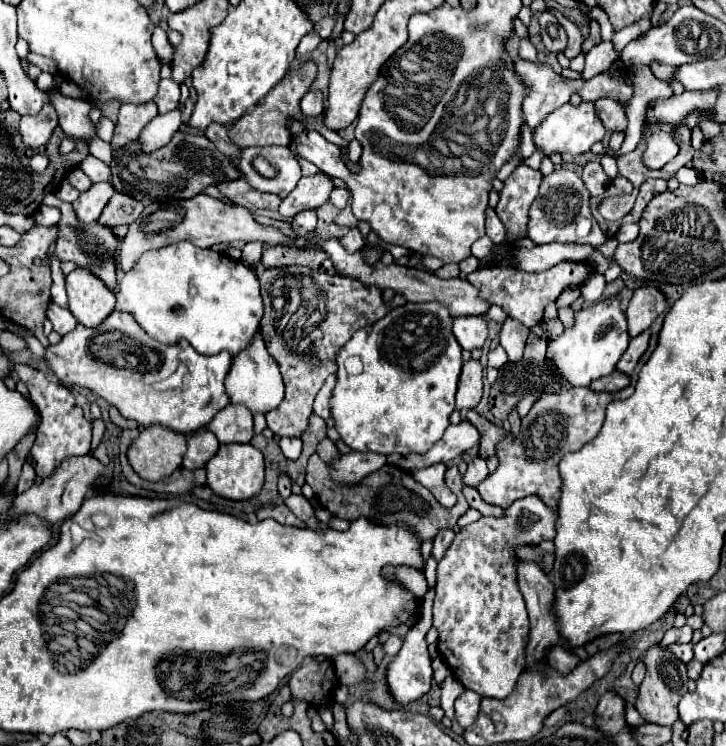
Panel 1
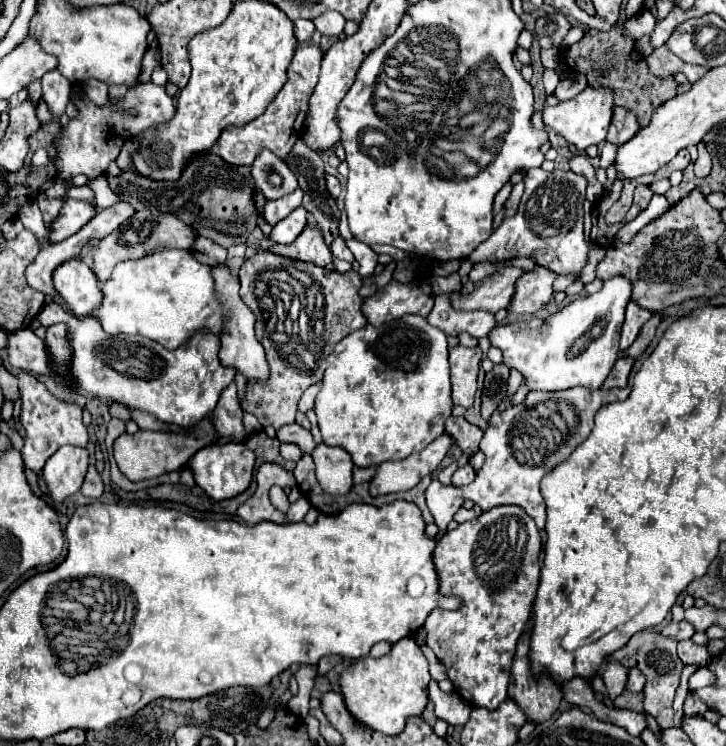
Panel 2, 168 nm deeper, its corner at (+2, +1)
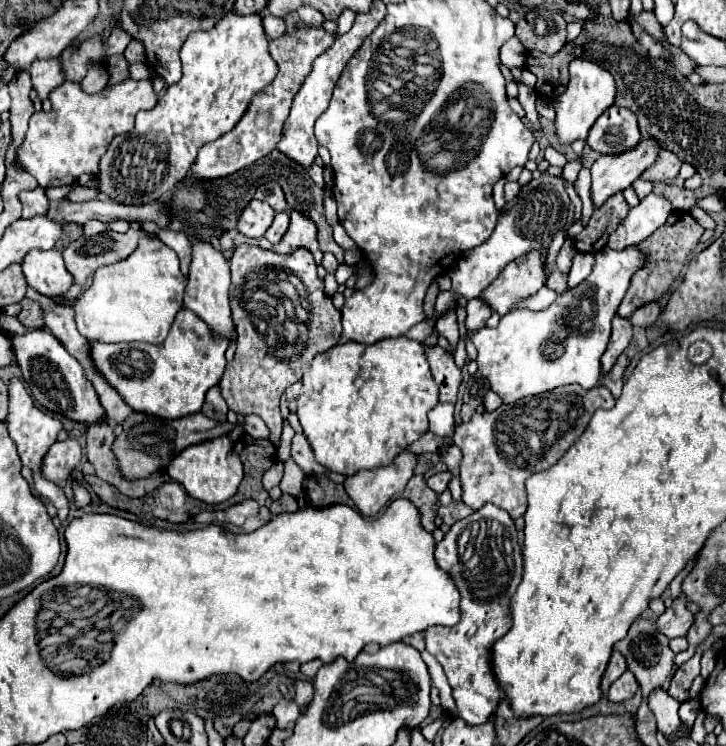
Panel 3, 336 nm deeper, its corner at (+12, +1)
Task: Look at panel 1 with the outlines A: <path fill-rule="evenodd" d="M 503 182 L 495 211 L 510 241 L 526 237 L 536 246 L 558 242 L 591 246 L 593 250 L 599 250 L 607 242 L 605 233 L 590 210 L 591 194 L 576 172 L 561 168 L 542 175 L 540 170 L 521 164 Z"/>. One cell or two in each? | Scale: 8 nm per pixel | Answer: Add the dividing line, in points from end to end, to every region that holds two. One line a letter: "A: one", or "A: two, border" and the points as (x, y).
A: two, border (543, 175), (539, 182), (537, 194), (528, 208), (527, 222), (524, 228), (525, 236)

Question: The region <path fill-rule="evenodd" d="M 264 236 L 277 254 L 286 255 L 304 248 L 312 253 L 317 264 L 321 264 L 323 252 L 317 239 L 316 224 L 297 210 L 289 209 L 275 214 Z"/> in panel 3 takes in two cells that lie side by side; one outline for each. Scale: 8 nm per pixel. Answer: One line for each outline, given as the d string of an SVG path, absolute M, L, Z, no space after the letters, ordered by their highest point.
M289 209L290 223L288 231L280 242L273 245L277 254L290 254L304 248L312 253L315 262L321 264L323 252L317 239L317 227L313 220L297 210Z
M289 211L279 212L275 214L274 221L270 228L267 228L264 236L267 238L268 242L271 242L272 245L277 244L282 240L284 234L288 231L288 226L290 223Z

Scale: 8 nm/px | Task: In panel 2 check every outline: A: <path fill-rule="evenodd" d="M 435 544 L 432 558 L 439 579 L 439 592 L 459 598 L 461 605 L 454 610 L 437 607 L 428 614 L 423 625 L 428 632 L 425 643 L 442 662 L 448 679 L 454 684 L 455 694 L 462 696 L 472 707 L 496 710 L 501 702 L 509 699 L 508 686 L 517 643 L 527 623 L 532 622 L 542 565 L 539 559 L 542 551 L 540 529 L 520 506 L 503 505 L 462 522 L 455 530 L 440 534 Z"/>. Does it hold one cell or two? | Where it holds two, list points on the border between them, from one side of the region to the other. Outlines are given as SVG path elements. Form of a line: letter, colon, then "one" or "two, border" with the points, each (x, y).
A: one

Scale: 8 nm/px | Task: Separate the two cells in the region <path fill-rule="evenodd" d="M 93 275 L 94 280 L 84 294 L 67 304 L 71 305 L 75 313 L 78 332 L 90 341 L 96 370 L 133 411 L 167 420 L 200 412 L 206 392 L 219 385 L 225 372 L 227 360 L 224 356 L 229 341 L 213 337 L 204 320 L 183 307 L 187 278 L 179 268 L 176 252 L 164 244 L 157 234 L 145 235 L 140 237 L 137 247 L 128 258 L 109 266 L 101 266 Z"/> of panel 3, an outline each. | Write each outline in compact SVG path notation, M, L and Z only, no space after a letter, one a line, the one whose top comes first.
M157 234L145 235L140 237L137 247L128 258L109 266L101 266L93 275L94 280L84 294L67 302L73 308L75 324L83 338L87 338L90 343L164 342L178 310L183 307L183 296L187 286L187 278L179 268L178 255L172 247L164 244Z
M178 310L168 337L160 344L146 342L91 342L91 356L96 370L131 410L159 416L167 420L200 412L206 392L219 385L225 372L224 357L229 341L213 337L208 325L192 310Z

